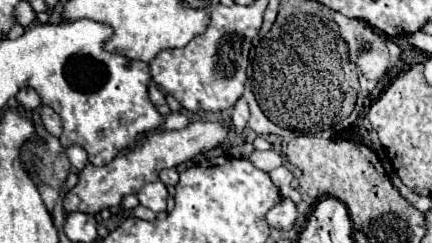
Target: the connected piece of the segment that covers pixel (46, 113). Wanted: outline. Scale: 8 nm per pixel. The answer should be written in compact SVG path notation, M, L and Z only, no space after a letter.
M49 105L41 107L41 121L43 121L47 133L51 133L51 135L55 135L55 137L61 137L61 131L63 131L63 127L61 127L61 117L59 117Z

